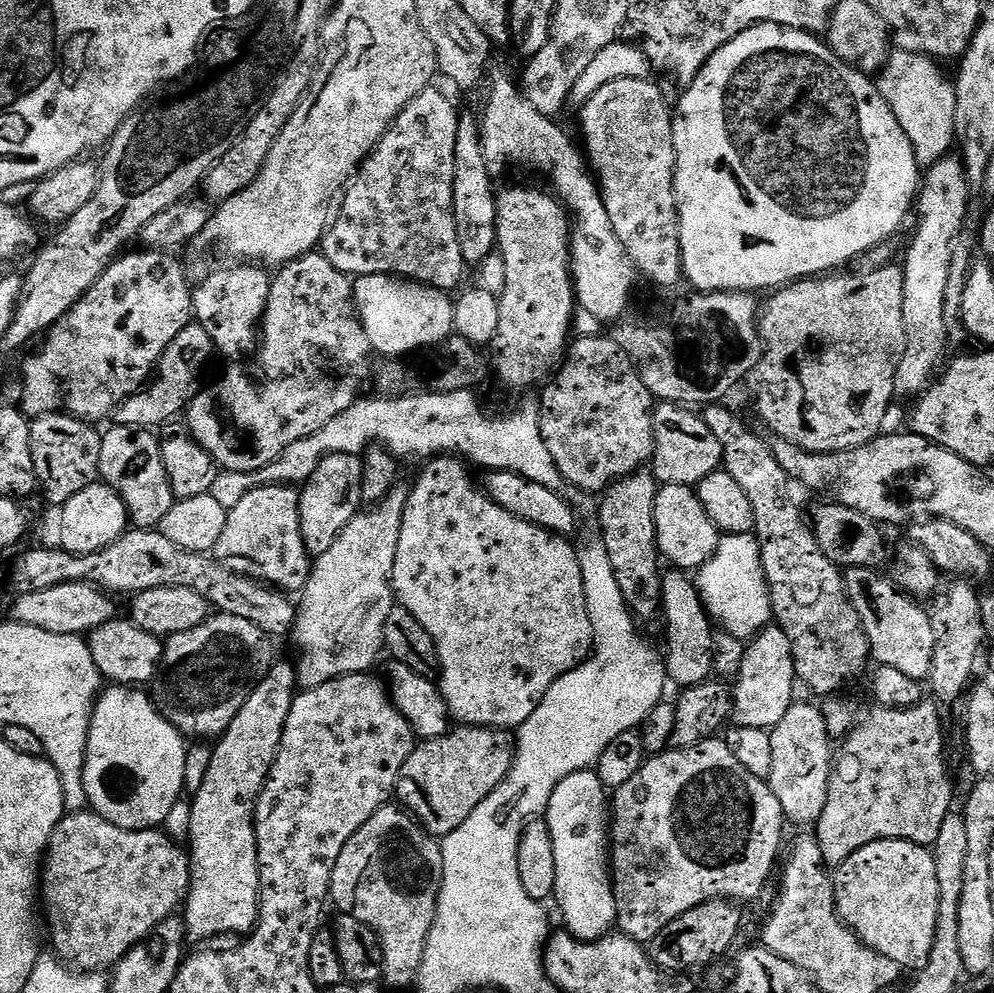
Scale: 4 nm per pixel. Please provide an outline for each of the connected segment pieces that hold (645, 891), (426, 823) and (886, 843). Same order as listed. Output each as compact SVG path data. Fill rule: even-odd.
M723 739L704 740L698 746L689 748L672 748L659 754L652 754L645 759L643 766L626 782L626 786L615 789L614 807L610 812L610 867L612 870L612 889L616 895L616 924L623 935L629 936L638 944L647 945L674 918L702 906L702 902L711 900L752 900L764 888L764 883L772 876L772 867L776 864L776 855L780 852L780 839L784 836L786 817L778 798L774 798L772 787L767 779L750 774L730 750Z
M477 724L453 727L447 736L417 743L410 758L406 758L406 766L402 766L402 774L398 774L395 799L433 836L446 837L458 830L458 826L462 826L462 822L466 822L466 818L470 818L470 814L474 814L474 810L478 810L478 806L482 806L482 802L494 794L496 787L510 774L515 757L516 746L511 731Z
M879 840L850 854L846 862L835 865L834 872L836 912L863 944L890 958L890 962L898 962L901 969L923 965L932 952L938 920L938 870L931 851L923 844L905 840Z

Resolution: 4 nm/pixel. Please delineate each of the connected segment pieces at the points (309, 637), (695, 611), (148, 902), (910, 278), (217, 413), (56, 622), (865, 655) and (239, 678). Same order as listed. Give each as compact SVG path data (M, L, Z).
M393 488L391 494L371 510L357 512L356 517L344 527L342 534L338 534L334 546L330 546L326 554L315 557L312 573L308 575L308 581L298 600L294 625L294 637L296 636L296 644L300 647L300 657L294 660L294 667L301 689L317 688L331 680L359 672L371 673L380 652L382 656L385 651L384 627L394 606L392 571L398 554L398 538L402 534L404 507L408 501L408 492L402 488Z
M680 570L663 573L660 585L662 617L668 623L668 656L666 652L666 676L669 681L680 684L681 689L693 688L713 675L714 620L704 607L703 595L693 577Z
M85 810L82 812L68 812L58 822L58 826L52 831L52 837L48 843L48 851L42 860L42 904L48 907L48 920L46 916L46 924L52 927L52 944L56 947L56 952L64 960L69 960L77 969L83 970L85 973L92 974L95 968L108 968L120 963L129 955L128 952L135 946L139 940L147 941L149 937L155 933L157 926L162 921L169 919L173 915L172 912L176 907L181 907L182 901L187 897L190 891L190 856L187 851L184 852L167 836L166 833L160 832L164 830L126 830L114 826L114 822L110 822L106 818L102 818L99 812Z
M959 155L943 156L923 173L922 187L914 205L914 216L920 221L916 224L916 233L913 234L902 261L902 326L906 330L906 350L896 371L897 399L917 398L933 383L938 369L949 355L950 341L944 317L946 282L950 282L952 247L961 239L960 230L968 216L968 191L968 175Z
M319 251L291 260L277 272L280 273L272 276L270 298L266 302L255 353L260 380L264 384L251 380L246 373L232 366L224 380L209 383L186 409L186 423L192 436L225 472L257 472L270 466L270 462L294 446L294 442L318 434L326 422L338 418L342 410L350 410L350 406L365 395L364 383L374 376L374 351L356 311L353 281L347 274L334 270Z
M66 582L62 586L50 586L50 590L22 592L15 597L16 605L12 608L11 619L17 624L38 626L52 634L70 634L84 636L98 626L110 622L117 615L116 604L105 589L95 584Z
M713 402L703 409L702 415L706 426L710 426L710 434L722 442L724 451L723 471L729 472L735 478L742 490L750 498L750 506L754 506L756 526L754 535L760 543L760 561L764 567L764 577L768 579L768 593L772 603L772 615L775 623L790 638L790 646L794 654L796 679L806 682L806 686L820 698L835 697L843 693L843 688L851 680L856 680L864 672L864 667L870 664L868 639L866 630L862 630L862 622L858 618L858 610L848 601L844 589L844 578L841 569L837 568L818 546L816 537L809 521L804 520L796 500L792 497L793 481L778 466L778 458L772 453L772 445L763 440L742 417L731 412L720 402Z
M223 614L209 615L194 630L167 637L160 689L156 696L154 692L156 707L185 737L219 737L234 722L252 689L271 670L272 644L273 637L254 626L254 622Z

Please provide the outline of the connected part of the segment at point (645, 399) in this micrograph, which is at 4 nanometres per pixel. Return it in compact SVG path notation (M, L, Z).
M607 335L573 339L567 349L566 359L555 375L543 385L542 391L544 393L538 405L542 442L546 442L550 458L554 458L558 470L569 485L573 484L584 492L600 494L608 485L641 471L651 461L652 453L656 451L652 433L654 398L643 385L631 357Z

